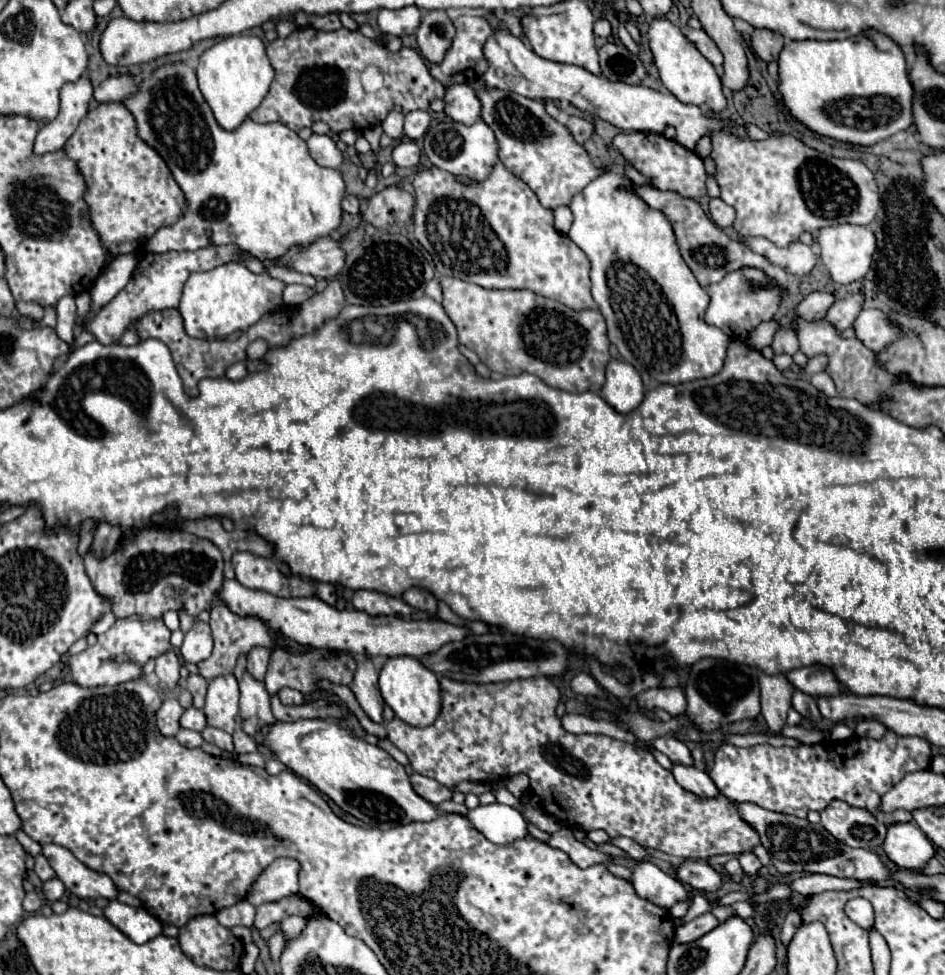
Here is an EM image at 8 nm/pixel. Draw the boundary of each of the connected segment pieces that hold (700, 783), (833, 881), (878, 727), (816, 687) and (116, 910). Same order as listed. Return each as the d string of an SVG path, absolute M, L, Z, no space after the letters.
M673 764L673 776L675 776L679 786L697 794L699 798L717 798L717 796L721 796L719 788L713 784L713 780L709 778L707 772L701 772L697 768L687 768L687 766L681 766L681 764Z
M805 874L805 876L789 882L789 888L803 896L811 896L811 894L825 892L825 890L853 890L859 886L863 886L863 882L827 876L827 874Z
M861 720L861 722L857 722L857 728L855 728L855 734L859 738L873 738L873 740L881 740L885 732L887 732L887 728L875 720Z
M821 664L807 666L807 668L795 668L787 672L785 676L793 688L805 694L811 694L811 696L833 696L835 692L839 692L839 682L835 674Z
M111 900L103 912L113 926L117 926L137 944L145 944L147 940L161 934L161 922L145 908L133 908L119 900Z

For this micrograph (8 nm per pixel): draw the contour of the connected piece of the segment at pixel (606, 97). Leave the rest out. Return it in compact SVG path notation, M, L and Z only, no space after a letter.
M497 30L485 44L485 58L489 60L487 72L481 76L487 90L507 90L515 92L519 96L537 98L537 100L567 100L575 104L583 112L591 112L595 116L601 116L603 120L609 120L613 126L629 132L629 130L641 130L641 132L663 132L665 126L677 128L677 142L685 148L693 150L697 140L713 130L721 130L727 126L725 120L715 120L703 116L703 112L697 106L679 102L673 94L661 94L657 90L645 88L645 86L629 86L629 84L615 84L609 82L605 76L591 76L591 72L549 62L541 56L537 56L533 50L529 50L519 38L515 38L511 32Z

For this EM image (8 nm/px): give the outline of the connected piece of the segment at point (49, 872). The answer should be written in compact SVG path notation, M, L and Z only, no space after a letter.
M39 854L35 858L35 874L41 878L41 882L47 882L47 880L53 880L55 878L53 868L49 866L49 862L47 862L47 858L43 854Z

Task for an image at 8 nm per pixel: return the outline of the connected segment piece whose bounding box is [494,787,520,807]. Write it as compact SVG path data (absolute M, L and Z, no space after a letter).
M500 787L494 790L496 800L499 803L509 805L511 807L516 806L520 801L518 798L514 797L506 787Z

